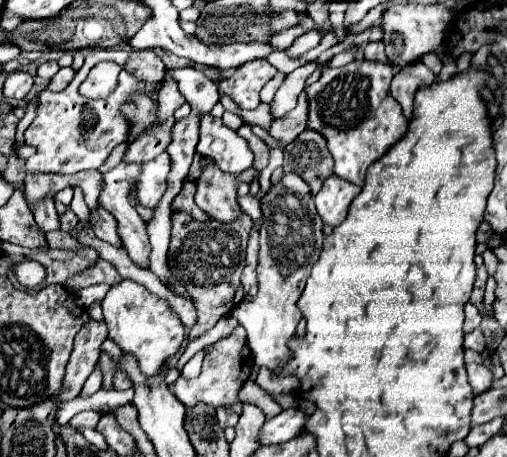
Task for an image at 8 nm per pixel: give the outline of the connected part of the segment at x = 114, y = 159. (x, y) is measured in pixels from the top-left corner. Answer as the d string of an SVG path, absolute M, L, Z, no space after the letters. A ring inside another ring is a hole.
M128 142L116 146L116 150L112 150L112 154L108 156L108 162L104 162L104 164L100 166L100 172L108 172L108 170L112 170L114 166L118 166L118 164L122 162L122 156L124 156L124 150L126 150L126 148L128 148Z

